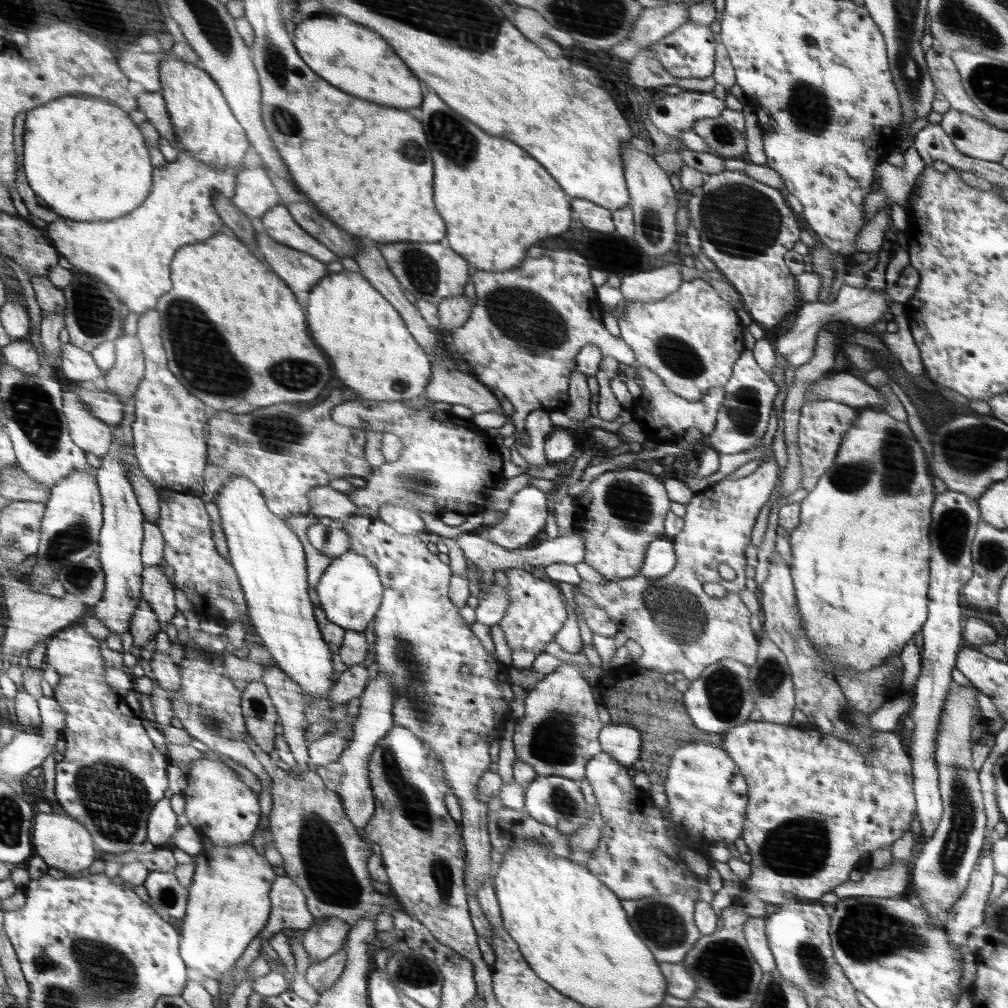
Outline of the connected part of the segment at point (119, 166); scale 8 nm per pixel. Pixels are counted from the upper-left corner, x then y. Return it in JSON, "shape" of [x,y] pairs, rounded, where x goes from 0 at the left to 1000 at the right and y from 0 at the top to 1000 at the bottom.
{"shape":[[[90,93],[63,95],[50,103],[45,103],[28,111],[25,121],[24,165],[29,183],[36,192],[43,196],[61,216],[65,214],[65,216],[71,216],[71,218],[93,218],[93,216],[95,218],[115,218],[133,210],[149,196],[153,185],[153,172],[156,166],[152,162],[152,153],[149,152],[148,140],[145,139],[145,134],[141,131],[140,124],[135,123],[129,117],[129,111],[125,111],[120,104],[113,103],[109,99],[99,97],[98,95],[91,95]]]}

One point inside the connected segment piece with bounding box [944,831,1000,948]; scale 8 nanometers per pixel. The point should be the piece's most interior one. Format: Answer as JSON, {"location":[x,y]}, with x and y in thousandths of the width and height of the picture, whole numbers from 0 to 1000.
{"location":[959,906]}

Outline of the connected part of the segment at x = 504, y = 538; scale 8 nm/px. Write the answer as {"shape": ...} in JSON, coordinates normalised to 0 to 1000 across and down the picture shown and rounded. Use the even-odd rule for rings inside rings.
{"shape":[[[534,484],[514,485],[498,515],[480,529],[480,533],[504,546],[516,545],[538,528],[534,524]]]}

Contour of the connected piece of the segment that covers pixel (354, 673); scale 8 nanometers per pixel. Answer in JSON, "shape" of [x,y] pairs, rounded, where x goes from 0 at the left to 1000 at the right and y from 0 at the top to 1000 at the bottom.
{"shape":[[[359,656],[336,668],[335,677],[326,687],[326,694],[329,694],[332,702],[335,698],[342,698],[345,694],[358,690],[366,677],[364,663]]]}

